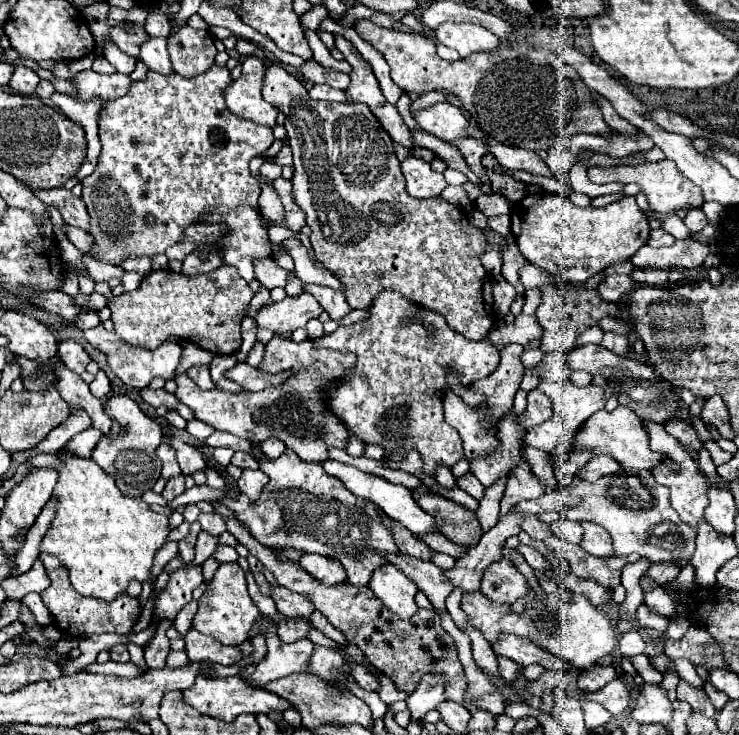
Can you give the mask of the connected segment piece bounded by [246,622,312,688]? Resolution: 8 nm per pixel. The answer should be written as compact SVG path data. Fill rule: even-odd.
M270 622L264 636L268 644L268 654L256 664L256 670L246 678L246 682L254 688L264 688L268 682L300 672L300 668L304 668L304 660L308 660L308 656L312 654L312 642L306 638L296 640L292 644L280 642L276 634L276 622Z

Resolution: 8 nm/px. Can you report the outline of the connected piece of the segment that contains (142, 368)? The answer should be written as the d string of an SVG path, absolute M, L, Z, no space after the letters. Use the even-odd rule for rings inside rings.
M98 324L96 328L90 328L90 330L84 330L84 338L94 346L98 348L100 352L106 354L106 360L108 360L108 366L112 368L112 372L128 386L134 386L134 388L146 388L150 384L152 378L160 376L164 380L172 380L178 372L178 366L180 366L180 356L182 356L182 346L176 344L176 342L164 342L160 348L156 350L144 350L144 348L138 348L138 346L130 346L126 344L124 340L120 340L120 336L116 336L116 332L106 332L106 328L102 324Z

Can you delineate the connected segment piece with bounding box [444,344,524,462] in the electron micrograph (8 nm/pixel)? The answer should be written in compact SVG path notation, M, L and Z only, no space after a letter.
M518 344L506 346L500 352L500 366L496 368L496 372L492 372L488 378L472 384L474 392L480 392L480 394L486 396L486 400L480 406L464 404L464 400L460 400L460 396L456 392L452 392L452 390L448 390L444 394L444 420L460 432L460 436L464 440L464 456L468 458L468 462L474 460L474 458L492 454L500 446L496 424L498 424L498 418L502 418L504 414L508 414L512 410L514 394L520 388L520 380L522 380L520 354L522 352L524 352L524 348L518 346Z

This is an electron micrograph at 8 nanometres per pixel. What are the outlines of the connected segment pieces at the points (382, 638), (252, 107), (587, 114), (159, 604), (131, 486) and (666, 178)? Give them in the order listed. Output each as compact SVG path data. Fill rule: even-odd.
M212 500L212 506L226 520L228 532L232 532L238 538L238 542L242 542L250 550L250 554L254 554L264 564L264 568L268 568L276 576L276 580L282 586L306 596L316 606L316 610L320 610L326 616L326 620L346 636L348 642L356 644L366 654L372 666L382 670L396 684L396 688L410 694L416 690L422 676L442 674L446 678L446 684L444 684L446 700L464 704L468 694L466 674L460 664L454 640L442 628L440 616L436 610L420 608L416 616L412 616L410 620L400 620L398 616L392 616L392 612L388 612L384 604L380 604L380 600L374 596L374 592L368 586L364 588L354 588L348 584L324 586L312 576L308 576L302 568L298 568L296 562L280 562L276 558L276 552L272 552L272 548L264 548L256 538L252 538L250 532L232 516L232 512L228 512L228 508L220 506L218 500Z
M250 56L242 62L242 76L234 80L226 92L226 104L232 112L244 118L258 120L258 124L274 126L278 108L262 98L262 82L266 76L266 66L260 58Z
M356 20L354 28L366 42L384 54L388 66L392 68L392 80L404 92L452 92L478 126L500 144L546 152L574 134L604 134L610 130L586 84L574 68L560 60L560 52L568 46L568 42L562 40L554 28L522 26L518 28L522 38L520 42L502 42L496 52L468 56L458 62L442 60L436 54L434 40L424 34L382 28L372 20Z
M200 566L180 568L170 574L170 580L162 592L158 592L154 600L154 612L150 624L158 624L160 620L174 620L184 604L192 600L192 590L204 580Z
M112 396L106 402L106 412L110 418L118 420L118 424L122 428L126 428L124 434L118 434L118 438L114 440L100 440L96 444L96 448L92 450L92 460L108 474L112 476L112 480L116 482L116 486L128 494L128 496L140 496L142 492L150 490L156 480L160 478L160 458L156 456L156 450L160 446L160 442L164 440L162 428L156 420L148 418L134 400L130 400L128 396Z
M662 160L662 162L646 162L642 166L592 166L588 168L588 178L594 184L608 184L618 182L622 184L630 184L636 182L642 192L648 198L650 210L654 210L660 216L670 216L670 214L678 214L678 210L692 210L692 208L702 208L704 204L704 196L700 192L700 188L696 184L692 184L678 168L676 164L672 164L670 160Z

